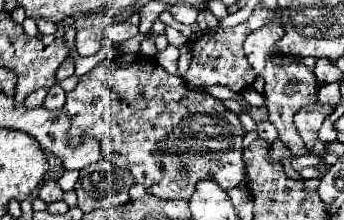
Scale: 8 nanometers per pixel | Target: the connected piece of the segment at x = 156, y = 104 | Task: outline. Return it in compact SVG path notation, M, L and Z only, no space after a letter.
M120 54L112 60L98 64L88 74L80 76L74 90L66 92L66 112L72 118L70 144L78 144L84 134L90 134L100 140L104 158L114 162L118 168L134 174L138 184L148 188L148 194L174 200L190 196L196 190L196 182L214 180L222 188L234 188L244 182L244 160L242 160L242 138L244 128L238 120L238 114L230 112L222 100L192 92L180 76L168 74L154 58L144 54Z

